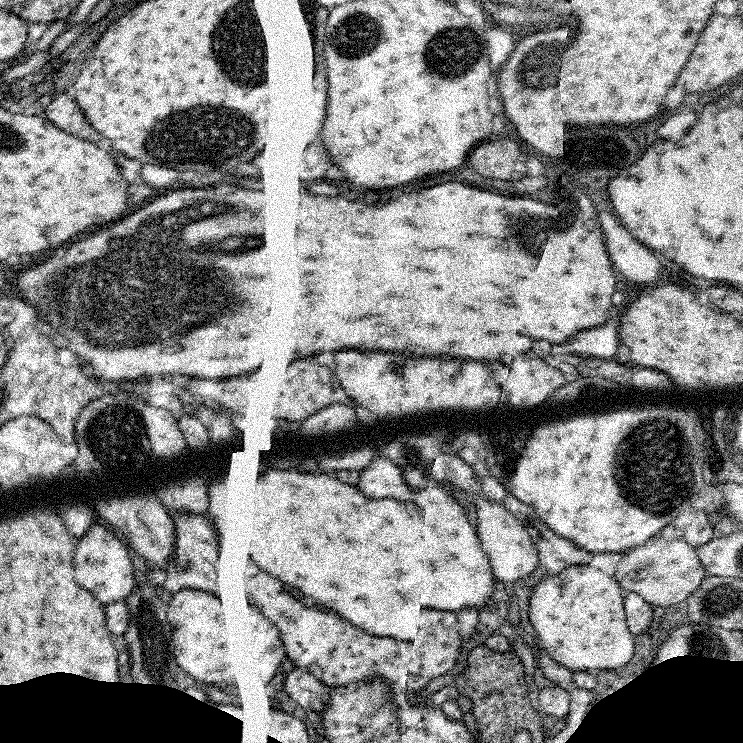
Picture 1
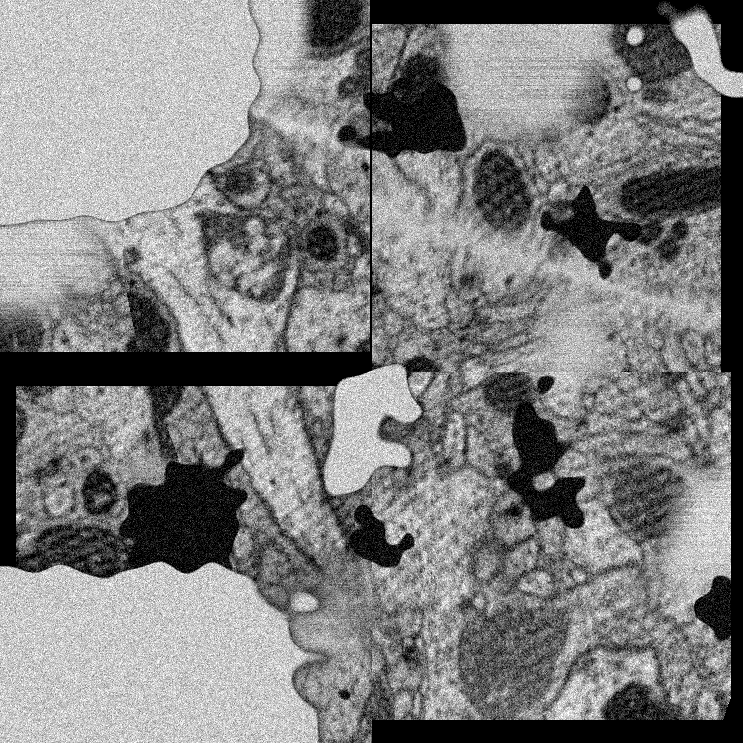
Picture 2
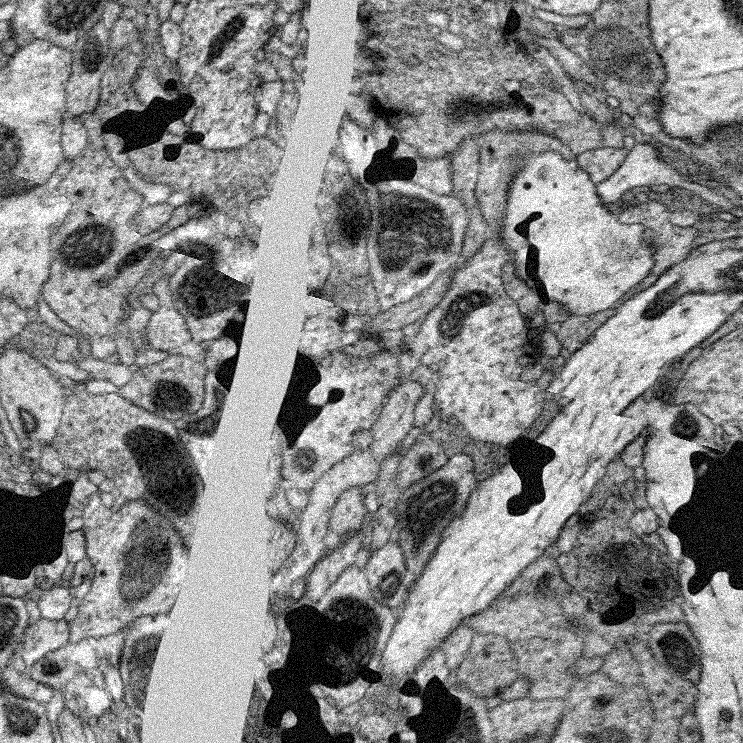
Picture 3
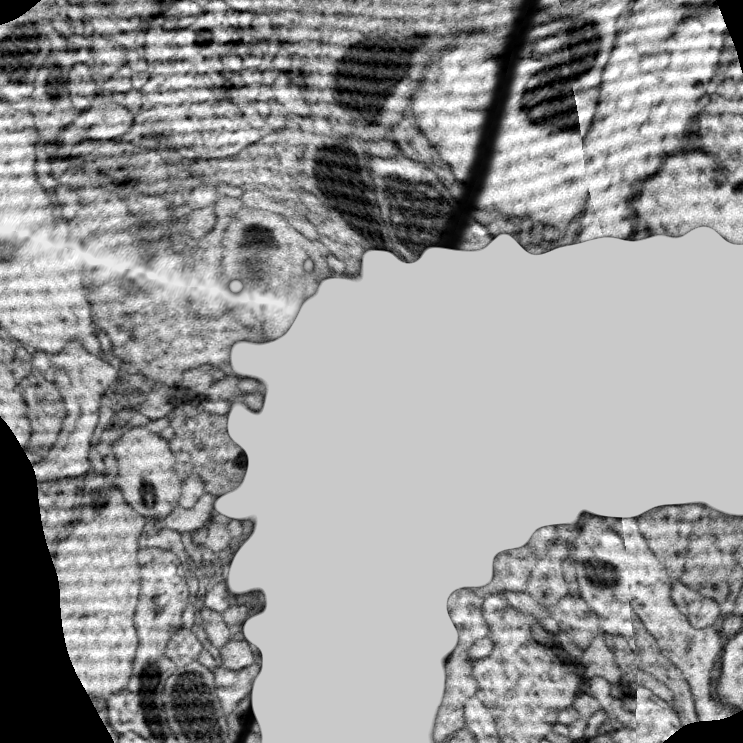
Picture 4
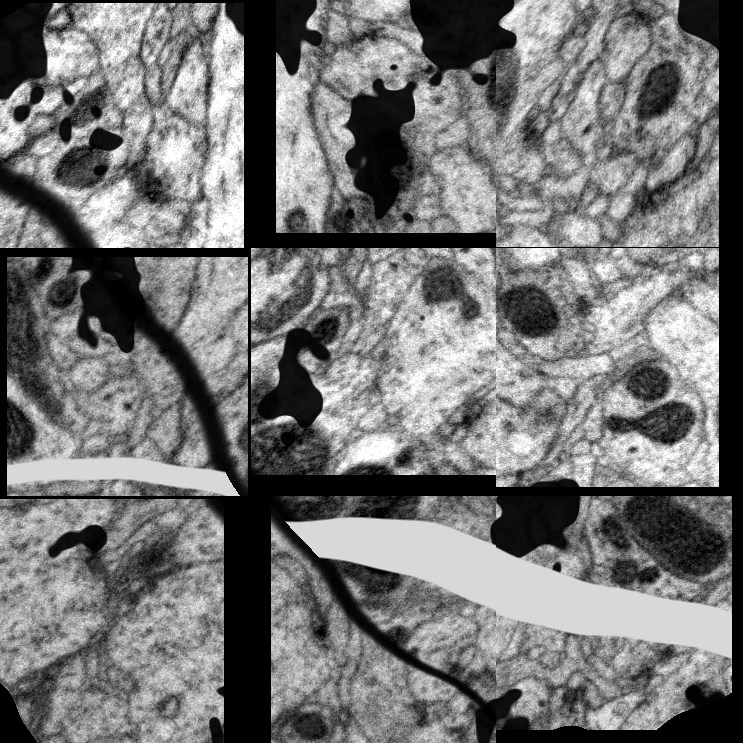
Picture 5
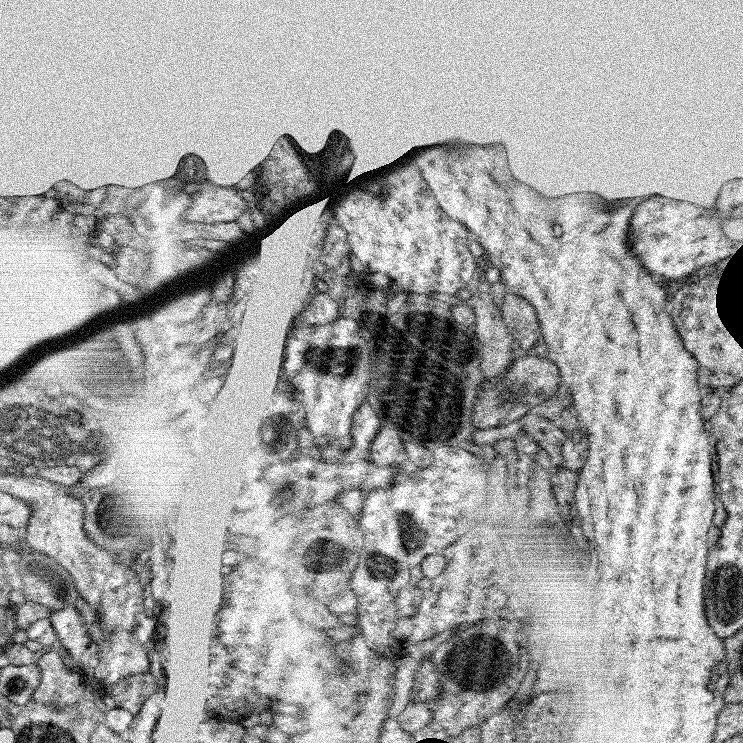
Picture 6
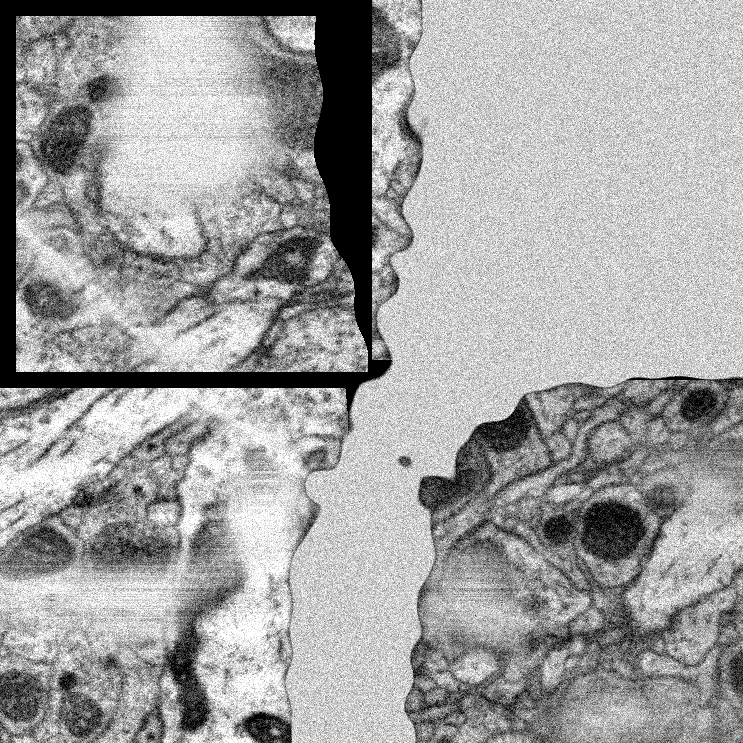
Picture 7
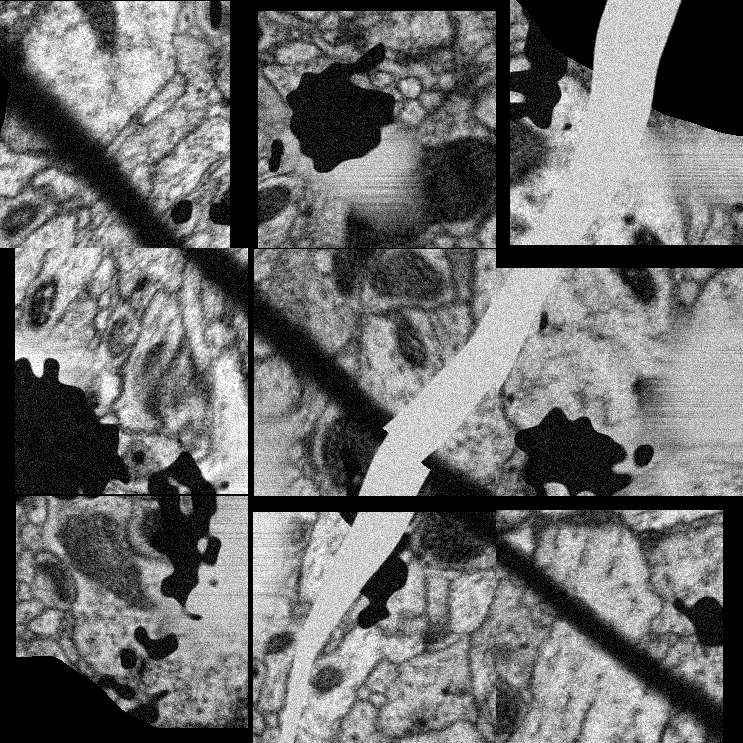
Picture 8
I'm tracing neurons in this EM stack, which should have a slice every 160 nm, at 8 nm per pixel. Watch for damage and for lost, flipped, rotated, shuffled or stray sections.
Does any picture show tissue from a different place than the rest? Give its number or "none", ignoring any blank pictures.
1

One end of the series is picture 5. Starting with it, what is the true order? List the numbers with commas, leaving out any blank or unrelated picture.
5, 2, 7, 3, 4, 8, 6

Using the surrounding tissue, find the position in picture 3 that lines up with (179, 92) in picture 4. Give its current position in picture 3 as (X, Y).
(204, 65)

